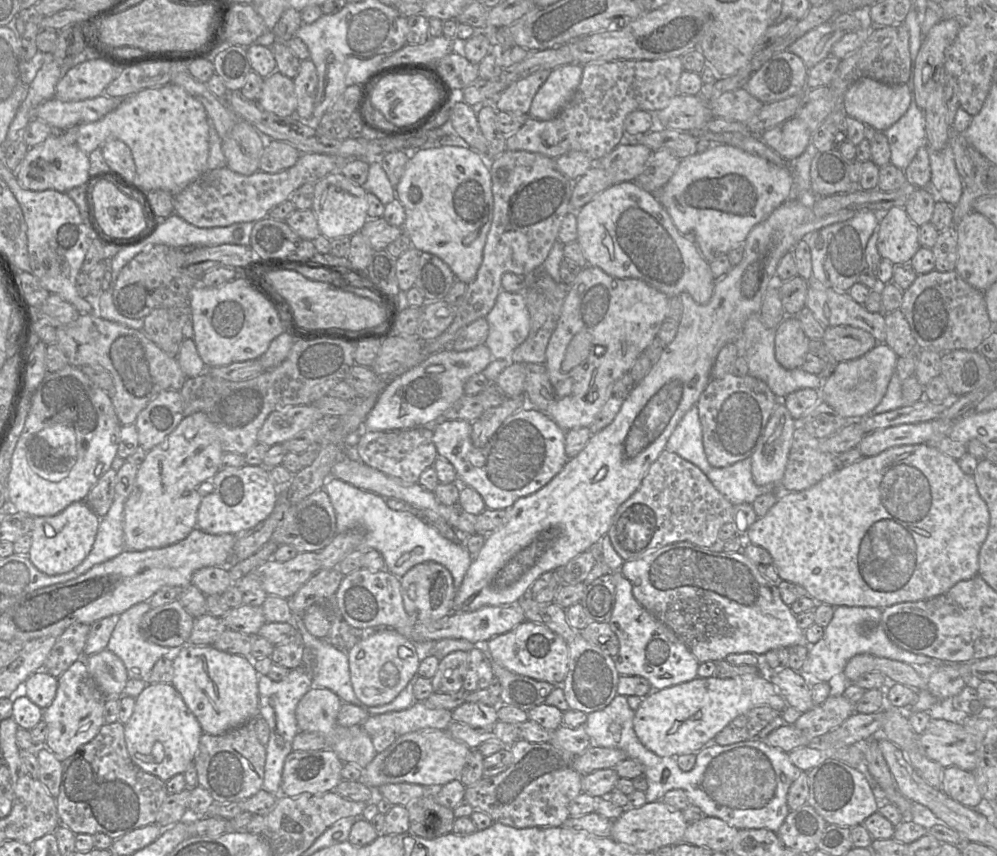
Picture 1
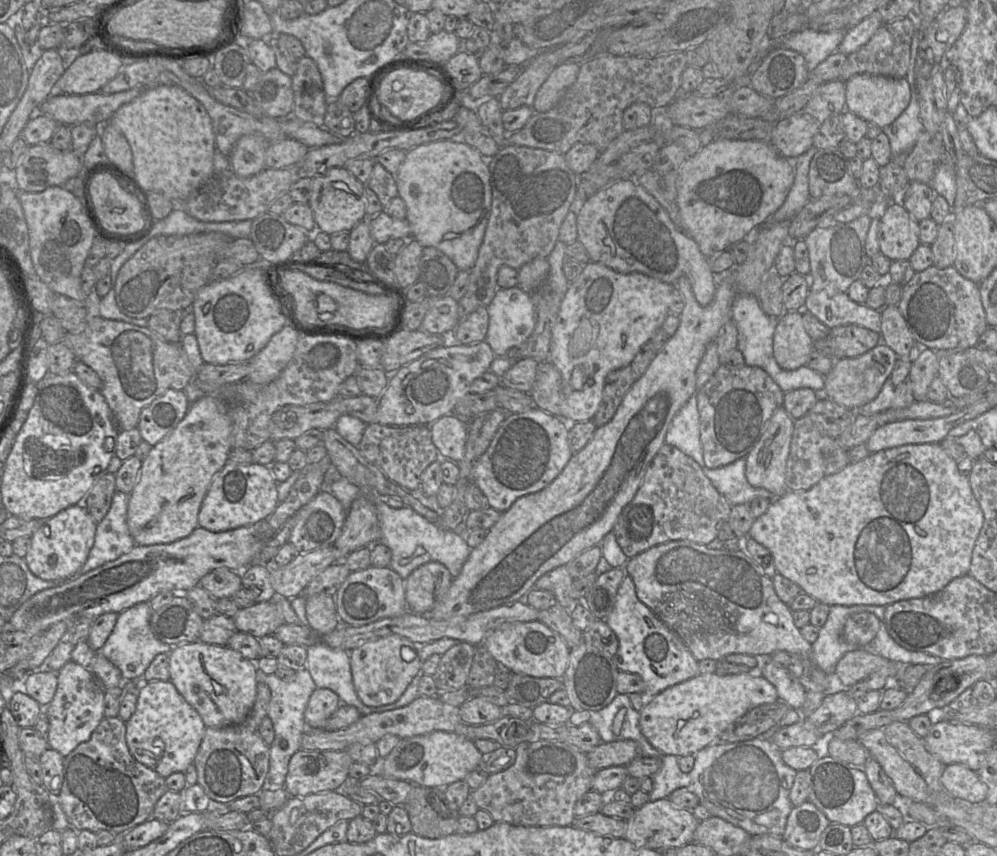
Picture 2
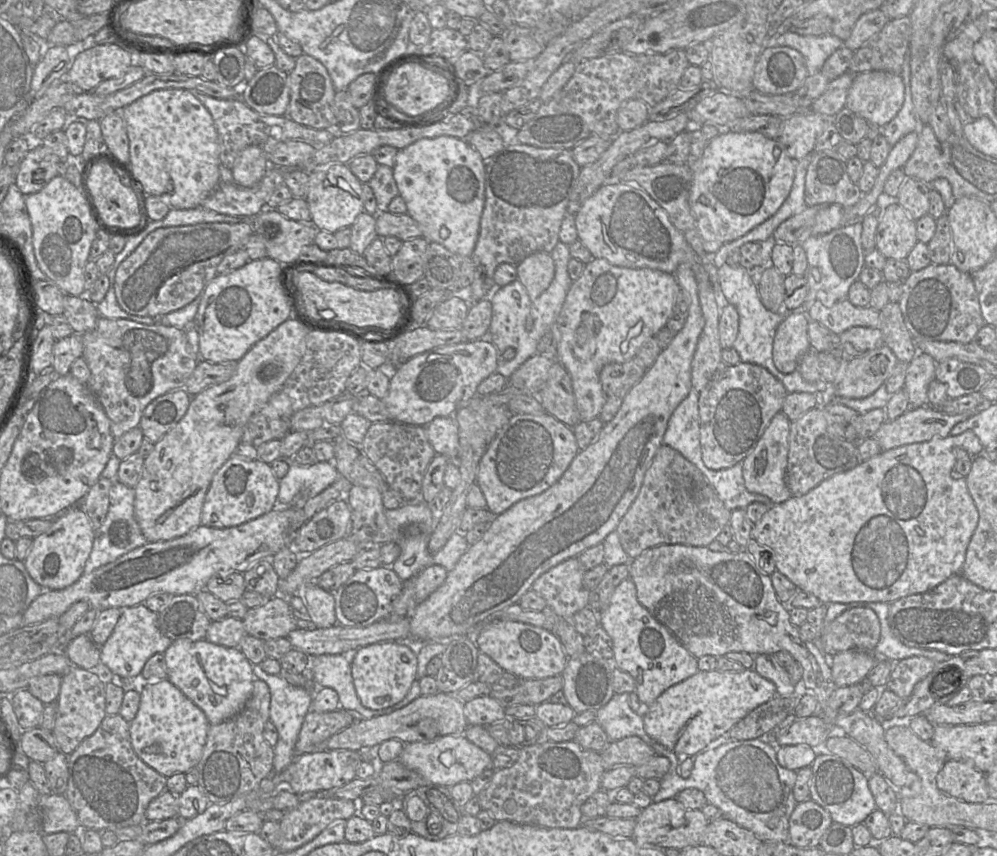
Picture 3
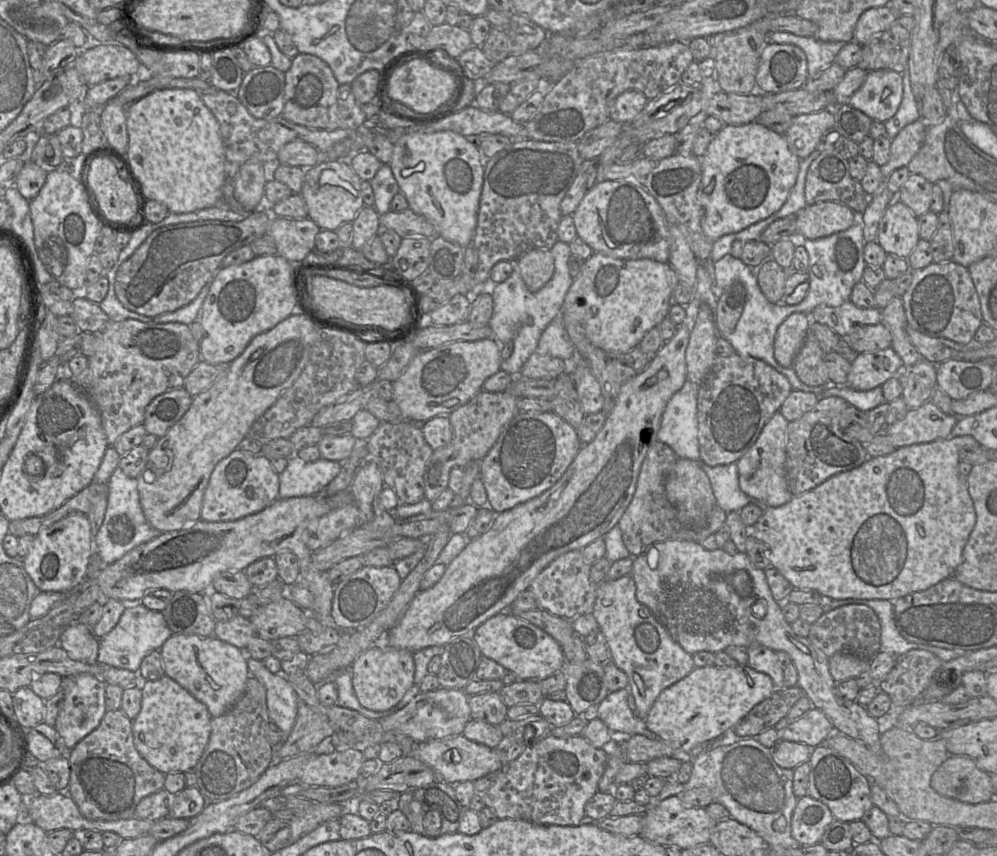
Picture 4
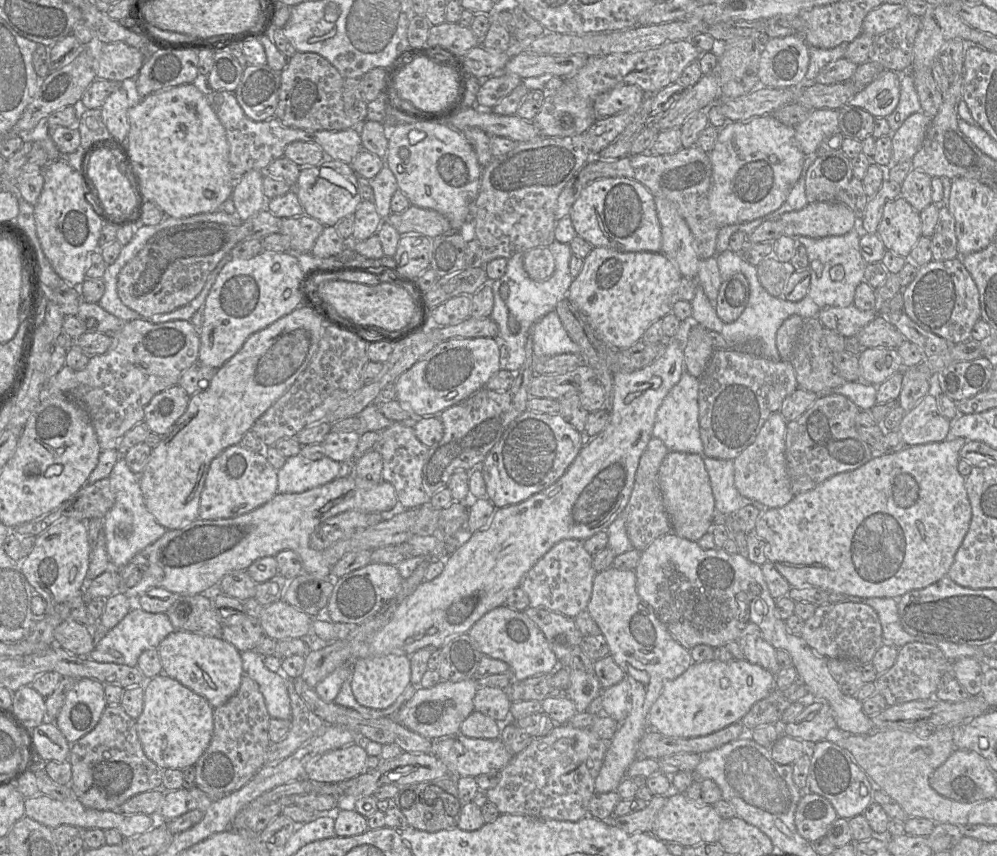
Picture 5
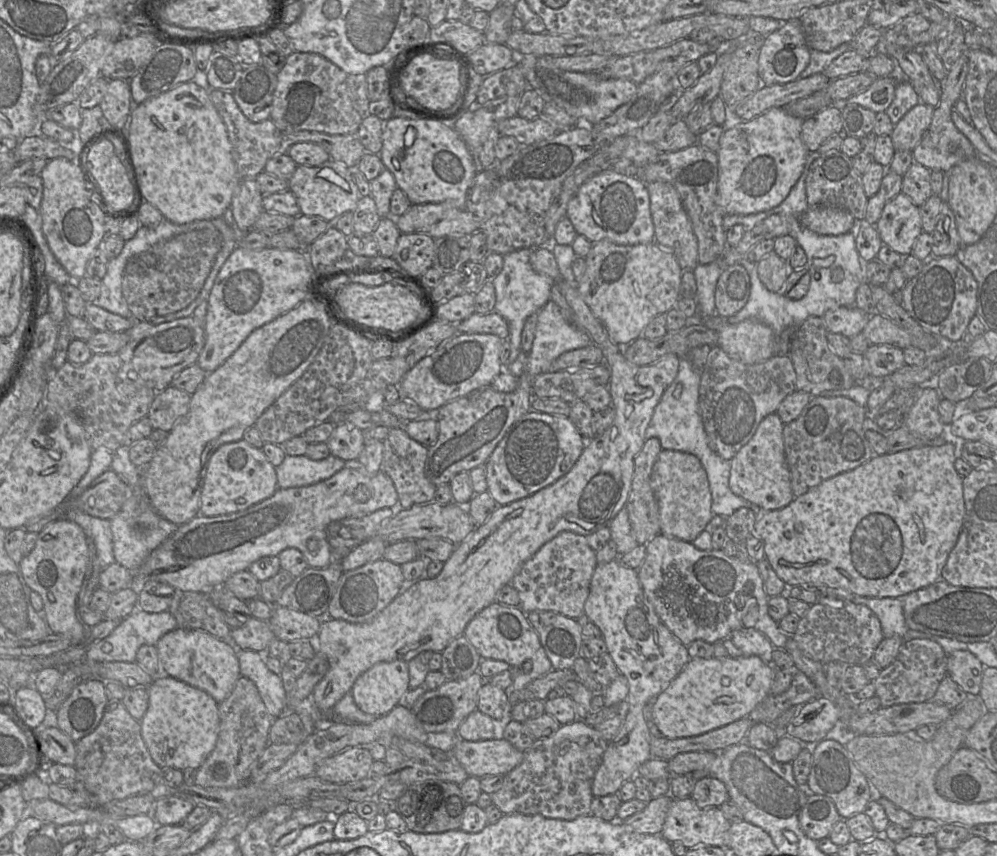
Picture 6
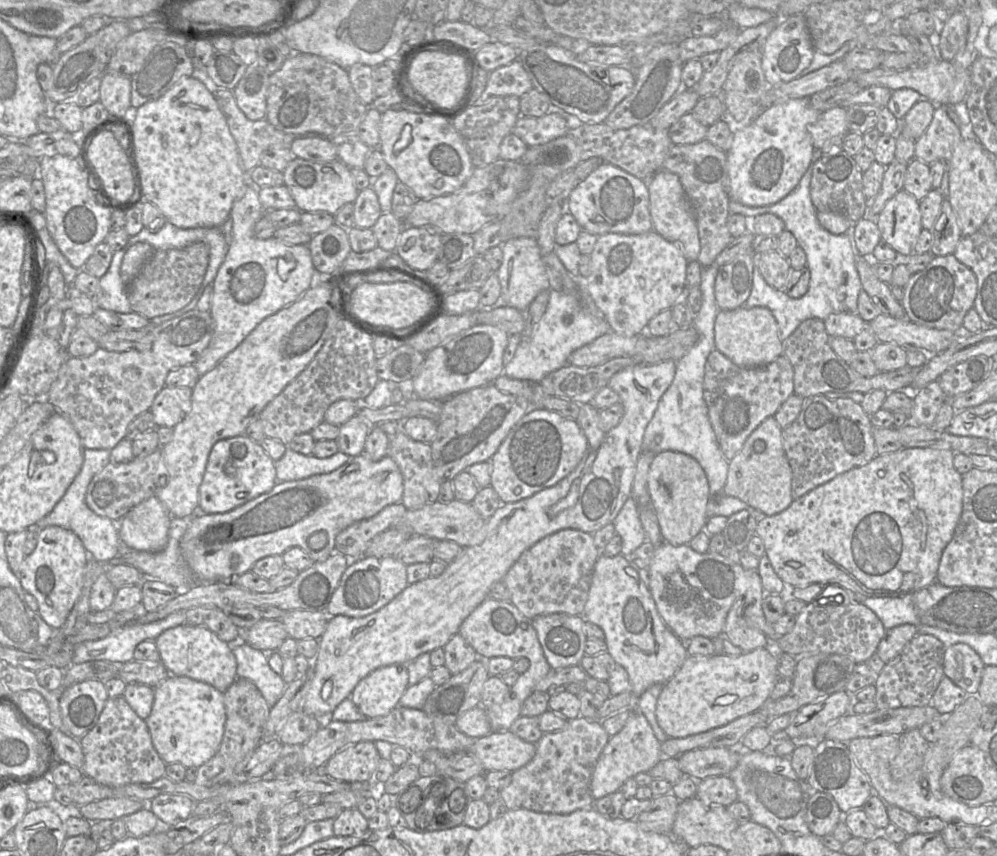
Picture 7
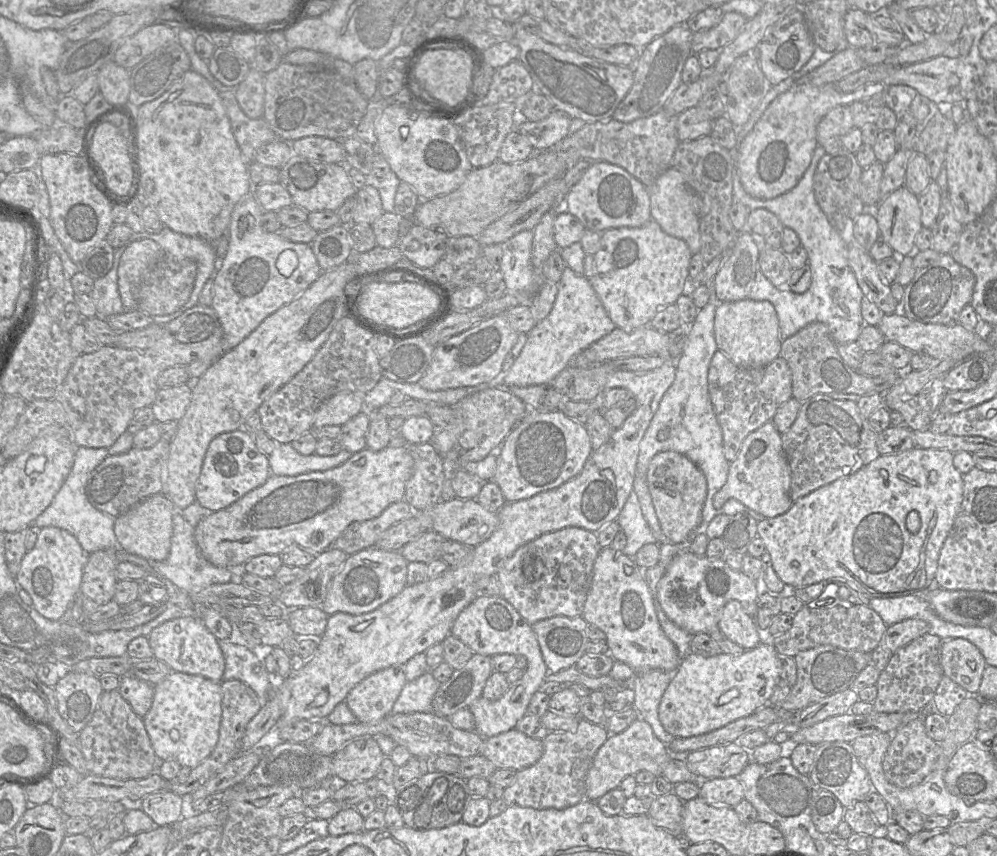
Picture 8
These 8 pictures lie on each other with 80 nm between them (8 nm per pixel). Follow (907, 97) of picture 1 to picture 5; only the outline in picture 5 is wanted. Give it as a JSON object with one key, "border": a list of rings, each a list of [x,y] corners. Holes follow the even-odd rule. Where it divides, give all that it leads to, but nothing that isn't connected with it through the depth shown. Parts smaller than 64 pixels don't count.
{"border":[[[883,70],[861,89],[847,104],[860,107],[876,117],[887,117],[896,108],[900,97],[900,74]]]}

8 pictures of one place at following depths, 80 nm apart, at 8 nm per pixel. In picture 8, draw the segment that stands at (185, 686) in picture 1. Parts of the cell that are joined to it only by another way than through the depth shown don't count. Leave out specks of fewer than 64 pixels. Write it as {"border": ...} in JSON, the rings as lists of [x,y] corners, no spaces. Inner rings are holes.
{"border":[[[187,615],[159,625],[151,631],[148,641],[154,658],[166,663],[174,672],[223,681],[225,659],[218,640],[195,615]]]}

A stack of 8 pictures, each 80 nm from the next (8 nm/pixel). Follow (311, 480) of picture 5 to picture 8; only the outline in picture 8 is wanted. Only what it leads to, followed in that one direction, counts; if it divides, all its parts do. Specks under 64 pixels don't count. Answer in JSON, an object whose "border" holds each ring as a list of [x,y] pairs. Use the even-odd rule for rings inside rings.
{"border":[[[274,440],[274,450],[268,456],[270,472],[276,476],[296,476],[313,471],[326,471],[345,463],[352,453],[342,449],[334,456],[320,456],[316,453],[302,455],[291,444]]]}

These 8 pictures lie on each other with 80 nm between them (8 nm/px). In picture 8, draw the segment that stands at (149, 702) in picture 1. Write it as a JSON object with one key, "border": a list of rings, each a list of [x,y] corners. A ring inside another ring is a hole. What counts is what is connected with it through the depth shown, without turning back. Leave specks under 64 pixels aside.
{"border":[[[173,672],[155,685],[152,706],[143,717],[159,763],[175,760],[182,767],[191,769],[198,766],[214,750],[219,740],[221,720],[221,682],[181,672]]]}

